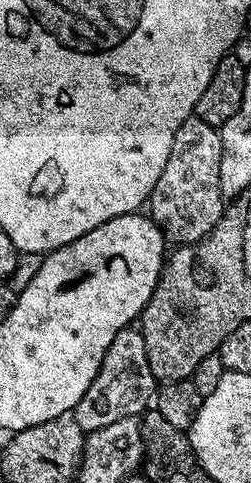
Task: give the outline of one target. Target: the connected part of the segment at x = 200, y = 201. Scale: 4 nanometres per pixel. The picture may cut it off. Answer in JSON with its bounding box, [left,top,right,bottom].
[149,116,225,244]

